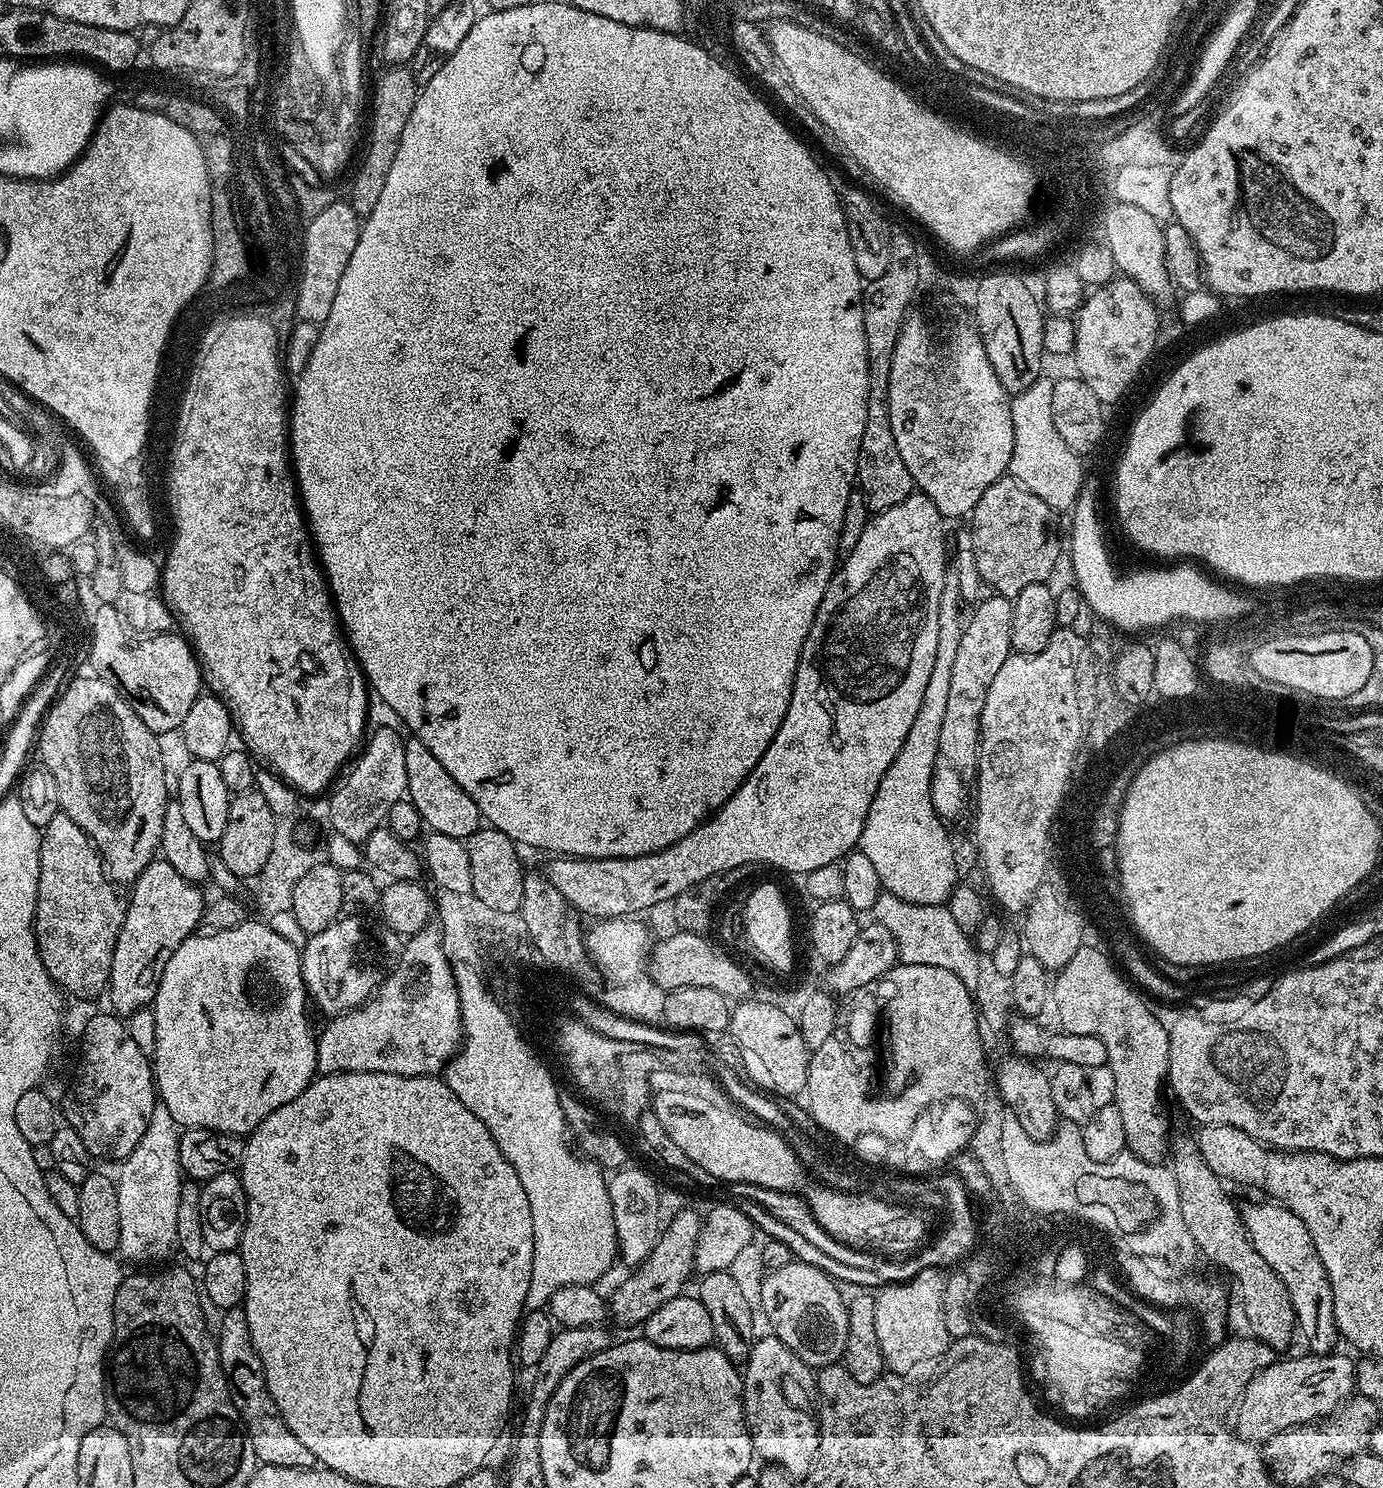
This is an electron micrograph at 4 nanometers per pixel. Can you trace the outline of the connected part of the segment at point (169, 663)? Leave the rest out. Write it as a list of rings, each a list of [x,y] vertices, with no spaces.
[[[100,604],[97,612],[92,616],[90,623],[90,667],[95,675],[99,676],[110,686],[114,686],[124,696],[125,702],[146,722],[146,726],[157,734],[164,731],[183,729],[186,714],[190,714],[190,706],[202,694],[202,677],[200,663],[196,660],[196,653],[192,645],[184,639],[183,635],[175,631],[162,632],[159,636],[140,638],[137,644],[127,644],[124,641],[126,629],[111,604]]]

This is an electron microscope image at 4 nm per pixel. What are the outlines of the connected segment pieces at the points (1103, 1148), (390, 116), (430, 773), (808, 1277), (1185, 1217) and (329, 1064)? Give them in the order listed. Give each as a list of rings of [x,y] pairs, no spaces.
[[[1064,1062],[1058,1065],[1049,1075],[1051,1099],[1056,1111],[1069,1123],[1079,1125],[1083,1136],[1083,1145],[1086,1154],[1096,1162],[1109,1161],[1118,1153],[1125,1151],[1125,1131],[1123,1129],[1122,1114],[1119,1113],[1115,1103],[1108,1102],[1096,1109],[1088,1102],[1086,1090],[1088,1078],[1085,1070],[1076,1062]]]
[[[388,66],[385,69],[377,78],[376,89],[372,92],[372,125],[368,128],[368,149],[352,180],[352,193],[346,196],[347,203],[361,218],[374,210],[382,194],[382,186],[386,186],[386,174],[390,174],[394,154],[398,154],[398,142],[402,142],[402,130],[406,130],[406,118],[410,118],[410,110],[414,110],[418,95],[418,81],[411,67]]]
[[[415,738],[405,739],[406,748],[406,782],[408,790],[407,799],[412,802],[420,819],[431,831],[438,834],[450,834],[450,838],[467,841],[469,836],[482,826],[482,817],[474,798],[446,774],[442,762],[430,754],[430,750],[421,740]]]
[[[793,1262],[782,1266],[781,1268],[773,1268],[767,1273],[768,1277],[760,1284],[760,1304],[758,1300],[758,1308],[764,1311],[764,1316],[768,1319],[771,1335],[778,1337],[782,1342],[786,1342],[786,1346],[790,1346],[790,1350],[794,1350],[794,1354],[798,1354],[798,1358],[802,1358],[802,1362],[806,1362],[809,1368],[819,1370],[825,1368],[828,1364],[835,1364],[843,1357],[844,1347],[846,1346],[846,1338],[848,1337],[848,1305],[846,1296],[843,1296],[841,1285],[832,1277],[827,1276],[822,1270],[818,1270],[812,1265],[806,1265],[799,1262]]]
[[[1184,1136],[1175,1137],[1174,1148],[1176,1144],[1176,1153],[1172,1156],[1170,1167],[1176,1185],[1178,1186],[1178,1206],[1182,1206],[1182,1222],[1186,1222],[1186,1230],[1190,1230],[1190,1238],[1196,1243],[1196,1252],[1204,1255],[1206,1259],[1213,1260],[1220,1268],[1225,1268],[1230,1275],[1236,1279],[1236,1288],[1240,1291],[1240,1304],[1244,1307],[1244,1320],[1248,1323],[1247,1331],[1257,1340],[1261,1340],[1266,1346],[1273,1350],[1284,1348],[1292,1340],[1292,1335],[1296,1336],[1298,1332],[1294,1306],[1291,1304],[1290,1294],[1287,1293],[1286,1286],[1283,1285],[1282,1278],[1270,1270],[1266,1258],[1254,1250],[1254,1246],[1248,1237],[1246,1226],[1240,1217],[1240,1208],[1238,1204],[1228,1197],[1225,1181],[1206,1166],[1206,1158],[1202,1158],[1200,1147],[1197,1146],[1195,1139]]]
[[[436,926],[423,928],[418,934],[407,937],[404,949],[400,952],[400,961],[396,969],[385,975],[384,981],[380,983],[380,989],[372,995],[362,1006],[354,1010],[344,1012],[341,1016],[333,1016],[327,1021],[324,1032],[319,1033],[316,1041],[316,1067],[321,1073],[331,1074],[333,1072],[377,1072],[378,1074],[402,1074],[403,1076],[435,1076],[443,1073],[451,1062],[453,1056],[460,1051],[464,1038],[464,1023],[460,1017],[460,999],[456,989],[456,979],[452,973],[454,964],[447,952],[444,950],[444,937],[441,929]]]

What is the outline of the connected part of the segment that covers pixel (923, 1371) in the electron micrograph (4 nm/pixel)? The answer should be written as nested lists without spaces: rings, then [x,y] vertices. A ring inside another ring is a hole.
[[[926,1269],[912,1280],[879,1289],[874,1310],[874,1330],[878,1330],[878,1346],[882,1346],[884,1366],[891,1375],[902,1376],[912,1382],[928,1382],[945,1363],[944,1355],[950,1344],[946,1322],[943,1321],[947,1280],[948,1276],[941,1269]]]

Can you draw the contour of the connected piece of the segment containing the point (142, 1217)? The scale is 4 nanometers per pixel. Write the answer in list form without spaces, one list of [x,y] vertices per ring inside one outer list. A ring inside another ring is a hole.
[[[158,1100],[146,1132],[138,1140],[135,1150],[119,1165],[120,1170],[118,1174],[116,1173],[119,1214],[119,1246],[117,1251],[123,1261],[154,1262],[166,1257],[176,1248],[178,1198],[181,1196],[181,1186],[184,1183],[184,1175],[178,1158],[181,1131],[177,1121],[171,1117],[166,1104]]]

